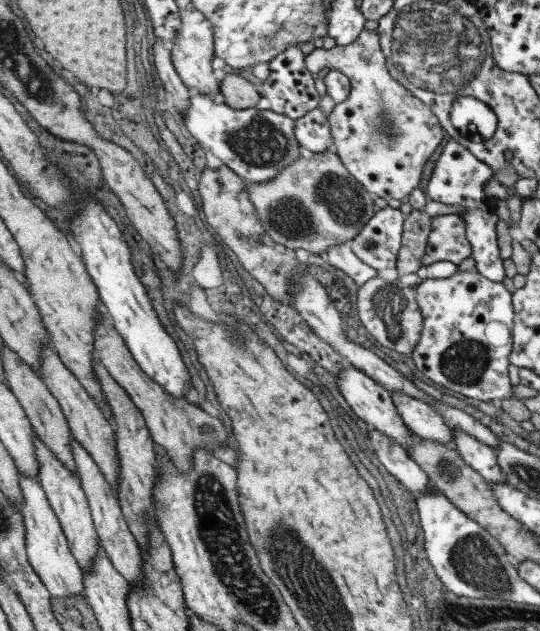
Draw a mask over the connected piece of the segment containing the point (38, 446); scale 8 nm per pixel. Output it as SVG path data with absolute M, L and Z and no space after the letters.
M34 435L34 447L38 465L40 465L38 480L46 493L52 510L60 521L61 528L67 538L70 553L76 558L83 572L89 571L91 561L94 560L94 556L96 556L96 552L100 548L100 542L93 525L87 496L81 487L80 480L70 470L64 468L63 462L58 460L58 457L50 448L46 447L46 444L42 444L42 440L36 435Z

